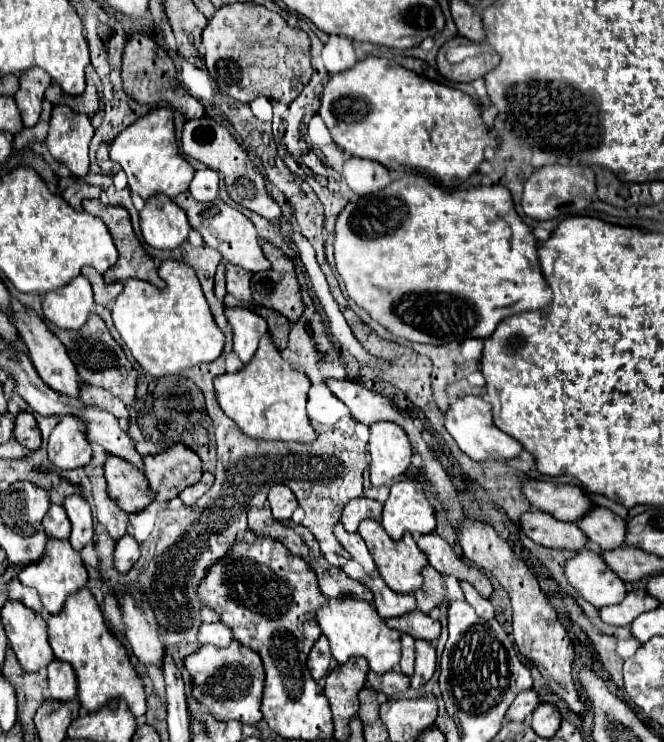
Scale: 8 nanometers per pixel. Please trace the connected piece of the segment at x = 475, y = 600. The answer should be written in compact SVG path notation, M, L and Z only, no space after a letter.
M462 581L460 585L462 585L462 591L464 591L464 595L466 595L466 601L476 609L476 613L478 613L482 619L492 619L492 617L494 617L494 607L492 607L492 603L490 603L488 599L484 599L476 589L472 589L470 583Z

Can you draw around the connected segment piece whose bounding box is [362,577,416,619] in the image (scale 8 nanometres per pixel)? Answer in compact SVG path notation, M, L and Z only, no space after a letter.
M364 577L362 583L366 583L372 589L374 607L382 619L402 617L406 613L416 611L414 595L400 595L390 591L390 587L382 581L382 577Z

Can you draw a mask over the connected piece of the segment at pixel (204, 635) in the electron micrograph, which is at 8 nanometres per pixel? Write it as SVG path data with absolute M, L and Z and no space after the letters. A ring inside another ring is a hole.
M220 621L202 625L198 629L198 641L202 643L202 647L182 659L188 675L192 677L194 699L206 711L210 711L210 715L216 721L226 723L226 721L234 719L234 721L240 721L246 725L256 725L262 719L260 699L262 699L262 689L264 689L264 669L262 669L260 657L252 649L232 641L232 633ZM208 643L216 645L216 647L208 647ZM224 645L228 645L228 647L224 647ZM238 687L242 691L240 697L236 697Z

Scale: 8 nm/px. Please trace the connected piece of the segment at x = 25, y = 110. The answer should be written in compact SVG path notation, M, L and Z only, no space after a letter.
M34 67L32 71L24 71L20 75L20 89L14 99L22 115L24 127L34 127L38 123L44 91L50 87L50 83L52 83L50 75L46 71L40 71L38 67Z

